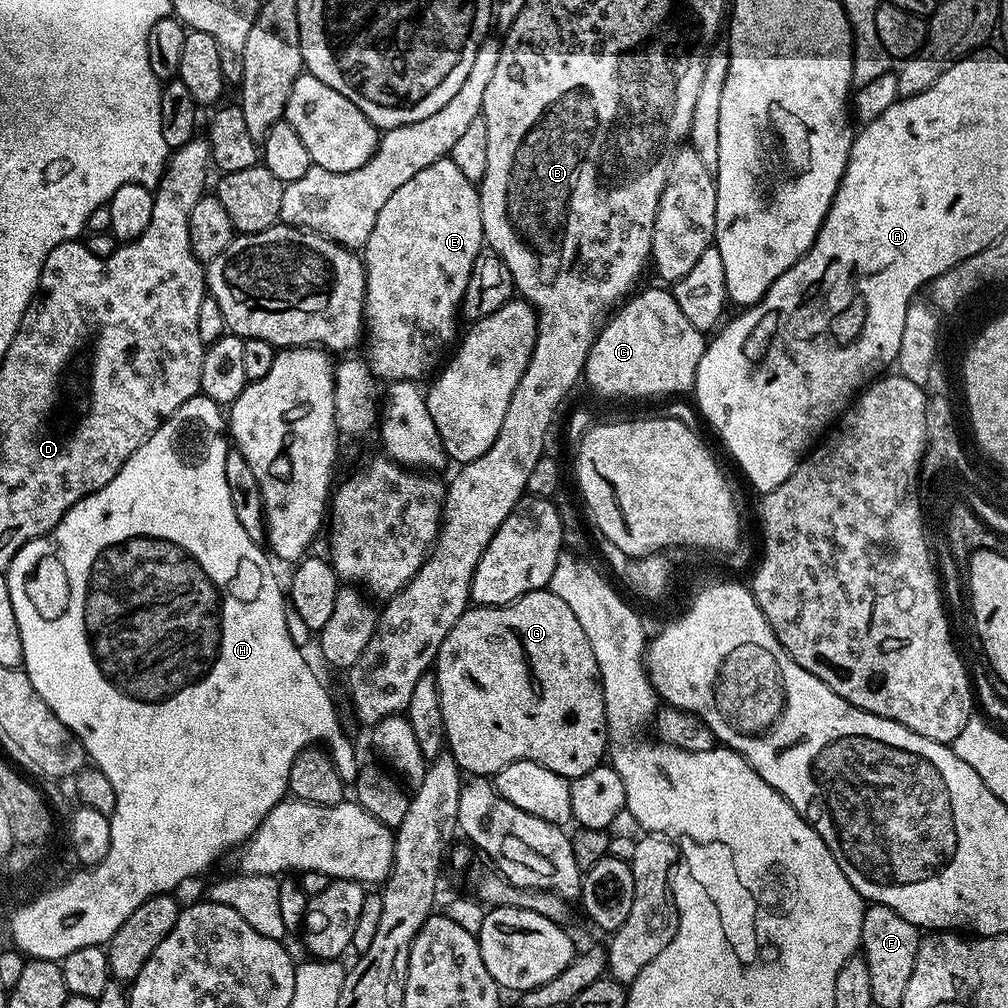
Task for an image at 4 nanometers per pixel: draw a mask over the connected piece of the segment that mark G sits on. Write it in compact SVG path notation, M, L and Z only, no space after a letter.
M551 590L531 592L525 596L519 596L509 604L498 606L469 606L454 622L450 634L442 638L442 646L436 655L434 675L438 682L438 698L442 702L442 726L446 726L447 751L451 752L454 762L460 768L461 773L472 778L492 778L497 772L501 772L510 762L529 760L546 766L546 770L554 770L554 774L564 776L569 782L578 779L586 770L594 770L605 759L609 751L608 723L604 713L604 691L600 685L600 671L598 662L594 658L594 650L590 650L590 638L586 638L586 630L582 630L578 618L574 618L574 610L558 598Z

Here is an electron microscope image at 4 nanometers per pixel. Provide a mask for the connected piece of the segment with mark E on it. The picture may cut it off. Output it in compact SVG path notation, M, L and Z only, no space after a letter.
M451 158L434 162L430 166L426 166L426 170L418 170L418 174L414 174L414 178L410 178L410 182L404 183L399 190L394 190L393 196L386 201L386 206L382 206L382 211L378 214L378 222L374 222L374 230L370 230L370 238L362 249L364 273L368 279L368 294L364 298L364 318L367 332L366 344L368 340L366 363L377 381L415 380L420 382L423 381L423 376L429 375L428 377L431 377L441 367L442 361L449 355L453 345L457 343L456 316L458 320L458 313L461 311L464 303L466 286L470 282L470 274L474 270L474 262L479 258L484 247L480 193L477 185L462 175L462 170L458 170L458 166L454 166Z

